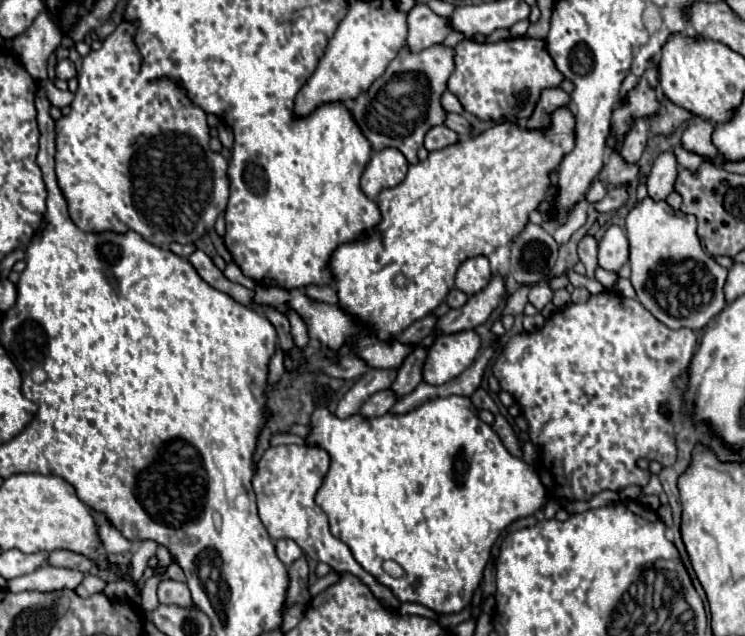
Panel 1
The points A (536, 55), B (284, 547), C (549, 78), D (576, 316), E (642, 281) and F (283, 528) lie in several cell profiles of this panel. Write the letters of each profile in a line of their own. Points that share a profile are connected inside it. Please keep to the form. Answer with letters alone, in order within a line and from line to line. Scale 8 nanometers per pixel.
A C
B
D
E
F

